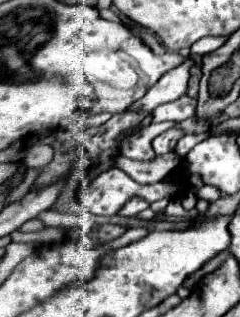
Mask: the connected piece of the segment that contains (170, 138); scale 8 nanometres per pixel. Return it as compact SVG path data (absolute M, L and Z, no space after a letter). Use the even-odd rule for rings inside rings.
M171 128L163 134L159 134L155 140L153 140L153 150L157 156L161 154L167 154L167 152L173 152L175 150L175 144L179 142L179 138L183 136L183 130L181 128Z

